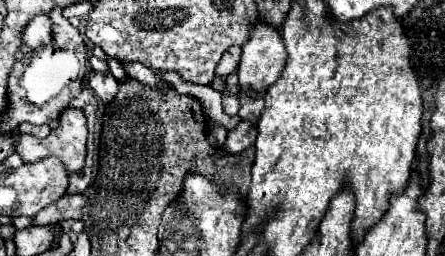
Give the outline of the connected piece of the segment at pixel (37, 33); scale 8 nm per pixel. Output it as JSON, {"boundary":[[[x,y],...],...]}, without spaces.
{"boundary":[[[36,16],[34,20],[30,20],[28,28],[24,30],[24,44],[32,50],[50,44],[52,38],[54,38],[52,20],[48,16]]]}

